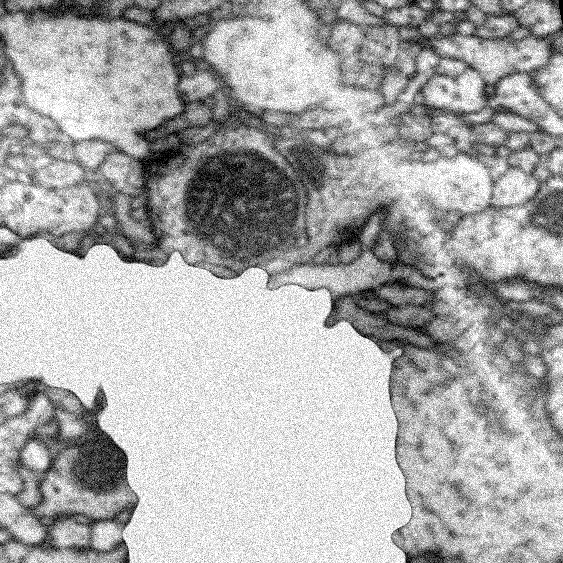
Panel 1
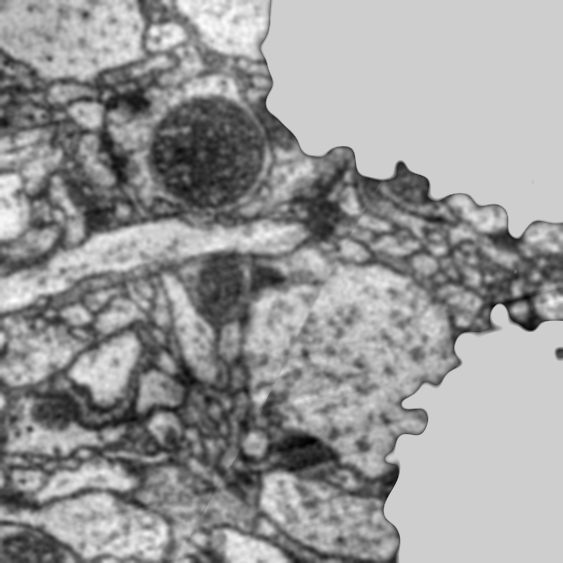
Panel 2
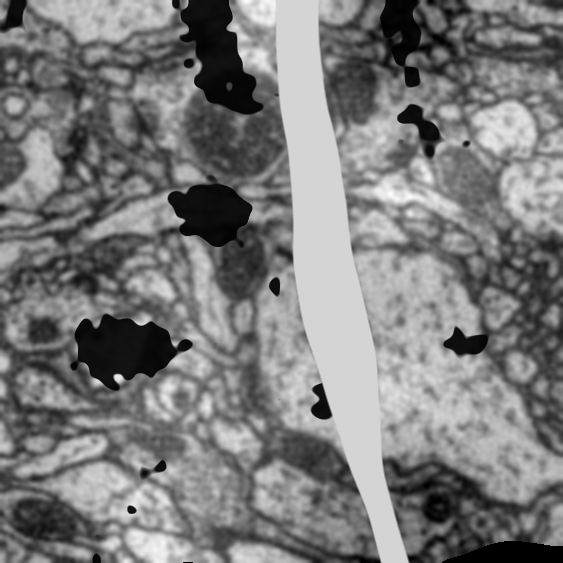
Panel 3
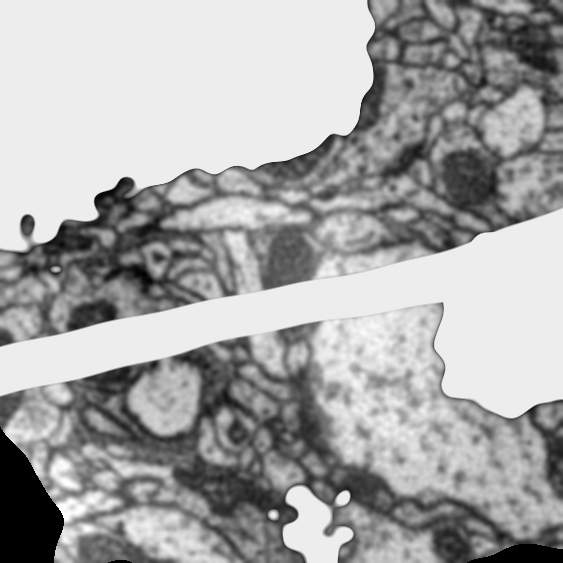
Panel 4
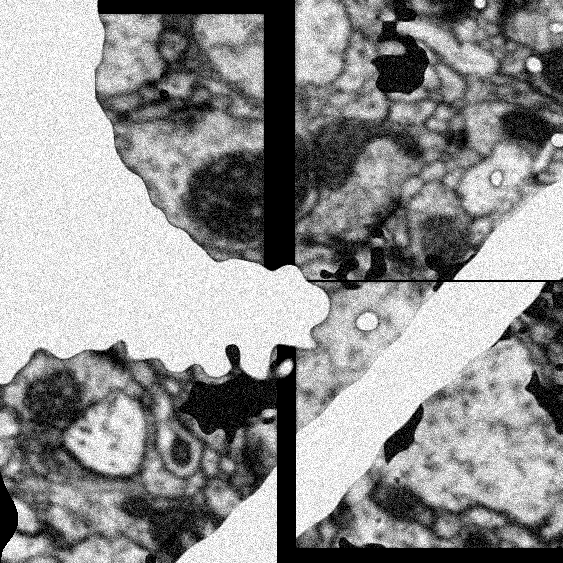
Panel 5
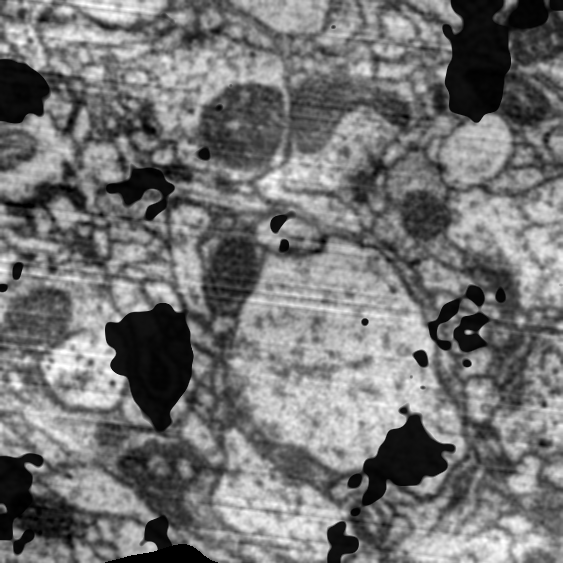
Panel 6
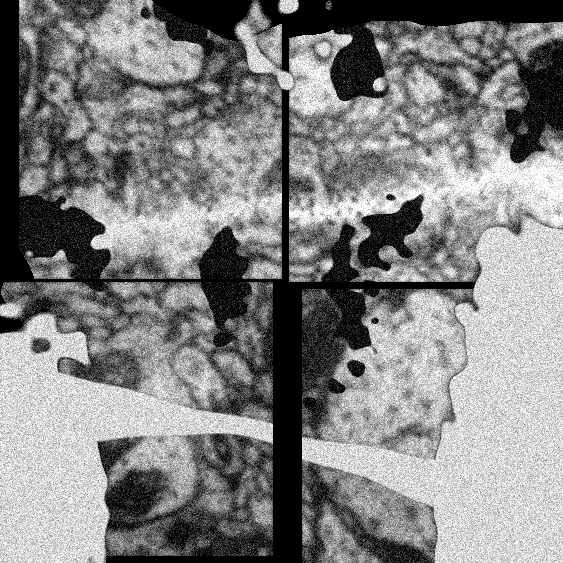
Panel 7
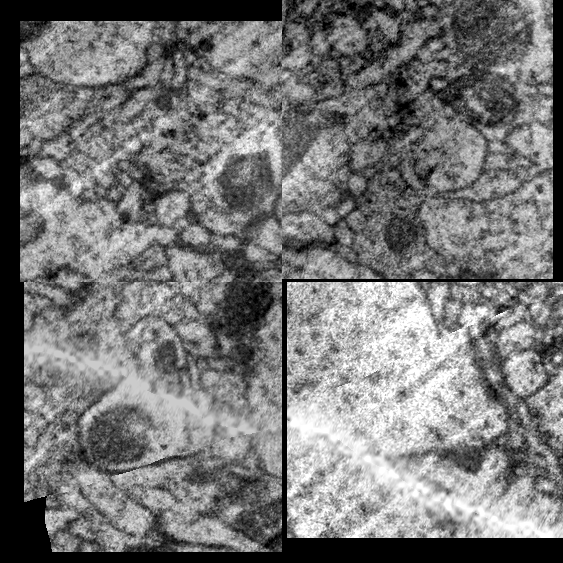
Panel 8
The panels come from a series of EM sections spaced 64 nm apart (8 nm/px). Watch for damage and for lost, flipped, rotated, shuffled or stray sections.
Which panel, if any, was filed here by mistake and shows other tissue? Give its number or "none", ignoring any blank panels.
none

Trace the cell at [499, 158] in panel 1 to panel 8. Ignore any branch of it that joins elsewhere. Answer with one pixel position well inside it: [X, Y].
[494, 162]

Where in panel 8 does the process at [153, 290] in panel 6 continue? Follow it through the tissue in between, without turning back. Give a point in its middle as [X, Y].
[200, 341]

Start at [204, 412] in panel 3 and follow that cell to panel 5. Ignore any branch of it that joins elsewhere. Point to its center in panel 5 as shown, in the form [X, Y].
[211, 464]

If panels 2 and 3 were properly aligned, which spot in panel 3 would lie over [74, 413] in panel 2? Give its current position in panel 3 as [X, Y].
[83, 378]

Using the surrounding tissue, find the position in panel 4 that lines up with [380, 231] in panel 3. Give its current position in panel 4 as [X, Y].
[377, 238]

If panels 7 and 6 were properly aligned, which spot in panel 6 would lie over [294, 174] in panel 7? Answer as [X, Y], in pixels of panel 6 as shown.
[258, 85]

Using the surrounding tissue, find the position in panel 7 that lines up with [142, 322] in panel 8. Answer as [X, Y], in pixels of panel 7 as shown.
[183, 350]

